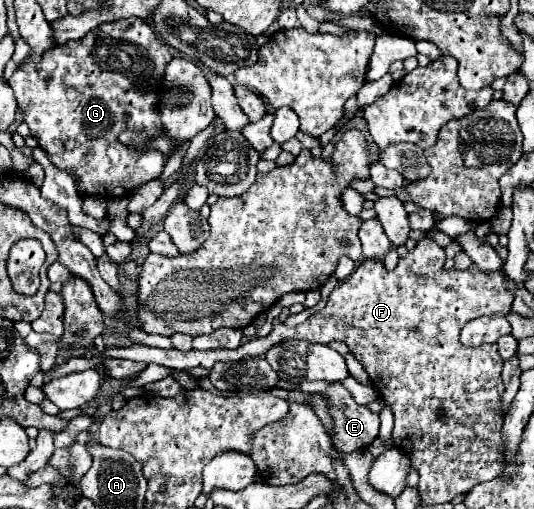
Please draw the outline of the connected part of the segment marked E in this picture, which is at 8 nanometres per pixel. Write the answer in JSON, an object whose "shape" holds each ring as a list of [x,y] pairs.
{"shape":[[[332,383],[322,391],[328,401],[328,413],[332,417],[332,443],[340,453],[352,453],[358,449],[366,449],[378,435],[380,417],[368,407],[358,405],[350,391]]]}

